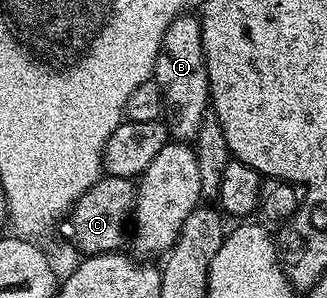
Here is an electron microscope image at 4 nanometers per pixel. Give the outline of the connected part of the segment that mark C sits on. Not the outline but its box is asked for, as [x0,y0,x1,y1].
[67,174,137,256]

